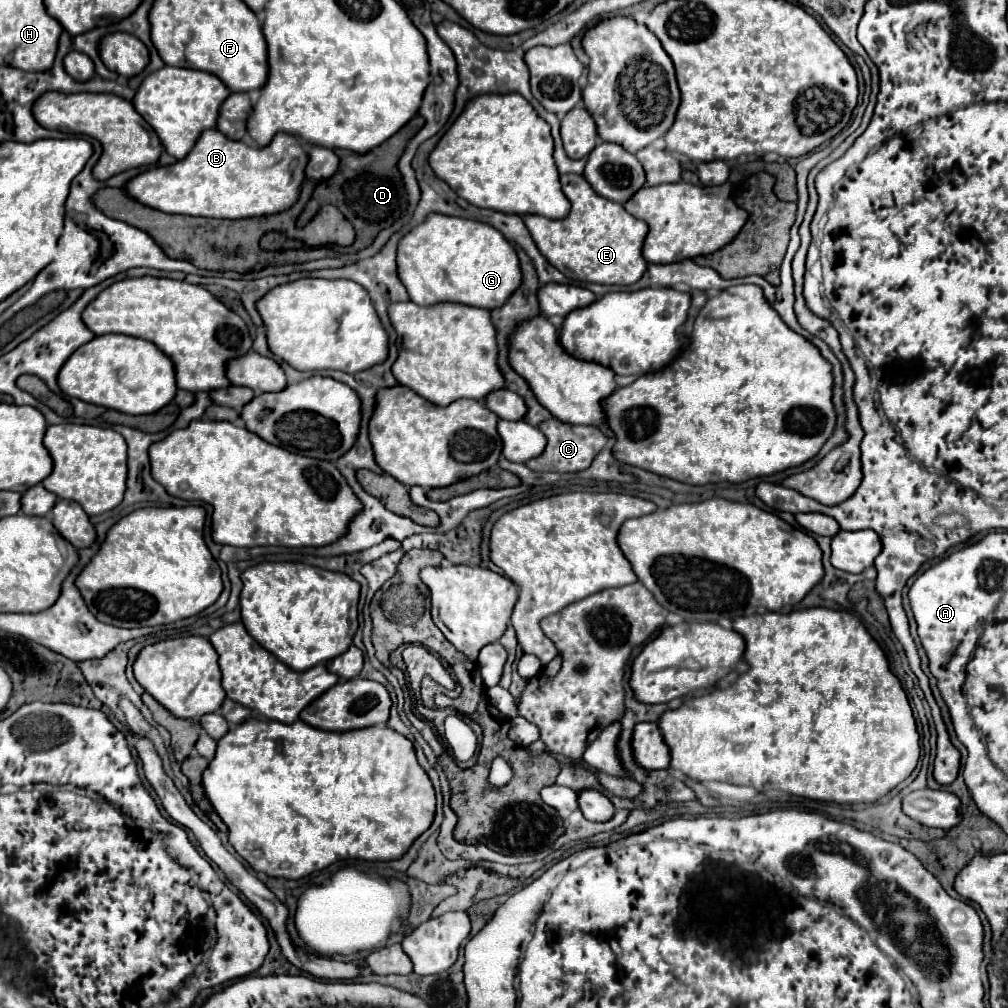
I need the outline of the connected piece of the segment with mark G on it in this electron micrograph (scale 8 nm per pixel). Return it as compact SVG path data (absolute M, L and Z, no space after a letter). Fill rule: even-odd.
M430 214L424 224L400 240L398 276L410 300L420 306L460 302L494 310L504 306L522 284L516 250L496 228L444 214Z

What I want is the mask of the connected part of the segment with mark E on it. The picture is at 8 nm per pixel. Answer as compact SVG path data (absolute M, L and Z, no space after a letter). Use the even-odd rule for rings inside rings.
M564 174L560 176L562 192L570 200L572 208L568 218L550 220L542 216L524 216L524 222L538 246L538 250L556 266L566 278L574 282L616 284L632 286L648 270L648 262L642 256L644 240L648 234L646 222L630 216L622 204L594 194L592 186L584 182L584 176Z

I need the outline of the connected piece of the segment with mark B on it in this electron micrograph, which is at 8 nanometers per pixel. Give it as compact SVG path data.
M206 130L188 158L172 166L156 166L144 174L138 174L126 184L126 192L138 202L162 210L166 214L186 214L186 216L204 216L204 218L224 218L224 220L242 220L254 216L272 216L290 210L298 198L302 184L306 180L304 166L308 164L308 150L292 134L276 134L266 148L252 148L242 140L230 140L218 130Z

